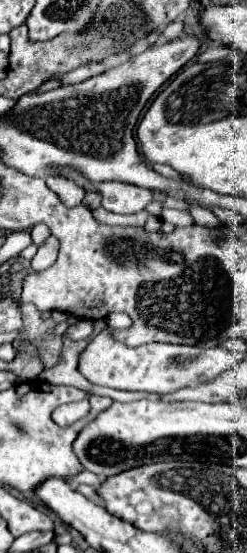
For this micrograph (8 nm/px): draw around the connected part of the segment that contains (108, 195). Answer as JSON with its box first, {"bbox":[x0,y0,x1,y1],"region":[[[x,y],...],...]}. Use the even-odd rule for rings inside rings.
{"bbox":[99,182,153,214],"region":[[[101,182],[99,192],[103,196],[101,206],[115,214],[135,214],[141,212],[151,200],[153,192],[125,184],[125,182]]]}

